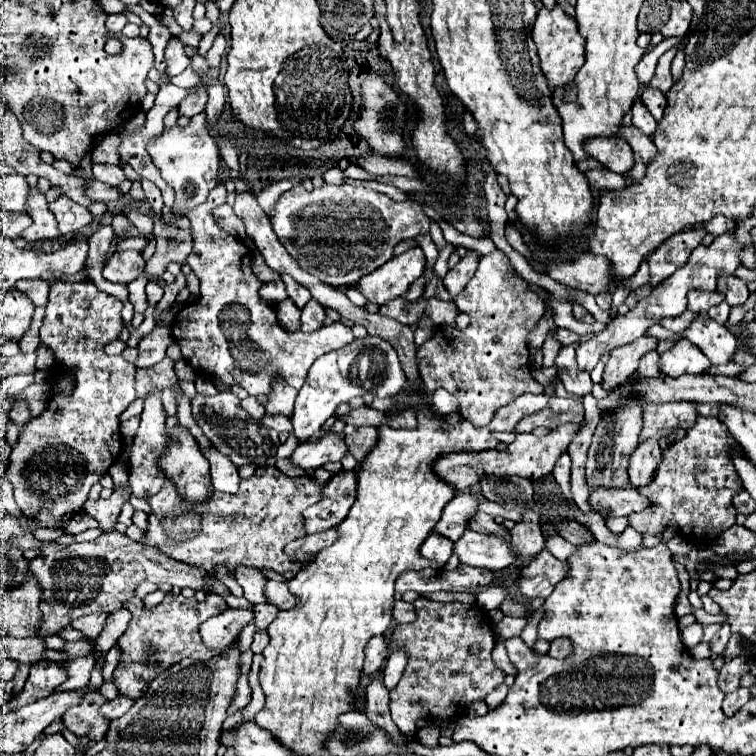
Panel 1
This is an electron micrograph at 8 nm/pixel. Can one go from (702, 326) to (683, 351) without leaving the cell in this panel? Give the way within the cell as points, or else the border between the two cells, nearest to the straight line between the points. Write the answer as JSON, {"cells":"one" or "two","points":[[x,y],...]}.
{"cells":"two","points":[[677,342],[678,340],[685,339],[694,343],[713,365]]}

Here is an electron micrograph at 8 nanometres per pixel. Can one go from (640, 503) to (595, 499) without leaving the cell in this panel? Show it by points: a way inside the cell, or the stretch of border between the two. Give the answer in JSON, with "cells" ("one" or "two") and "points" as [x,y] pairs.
{"cells":"one","points":[[636,499],[605,497]]}

